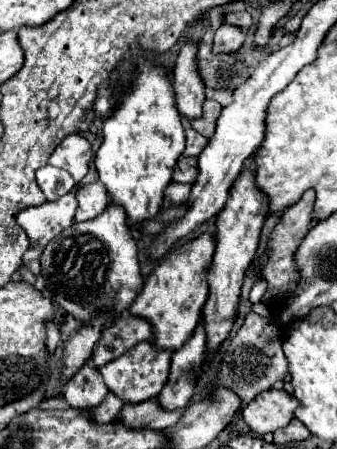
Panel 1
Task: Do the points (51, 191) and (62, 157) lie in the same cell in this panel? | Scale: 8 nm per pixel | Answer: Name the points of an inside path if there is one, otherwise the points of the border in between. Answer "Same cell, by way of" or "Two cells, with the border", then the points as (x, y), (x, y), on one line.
Two cells, with the border (48, 164), (53, 165), (54, 167), (59, 167), (60, 169), (64, 169), (64, 171), (67, 171), (71, 175), (71, 178), (74, 180), (76, 187)

